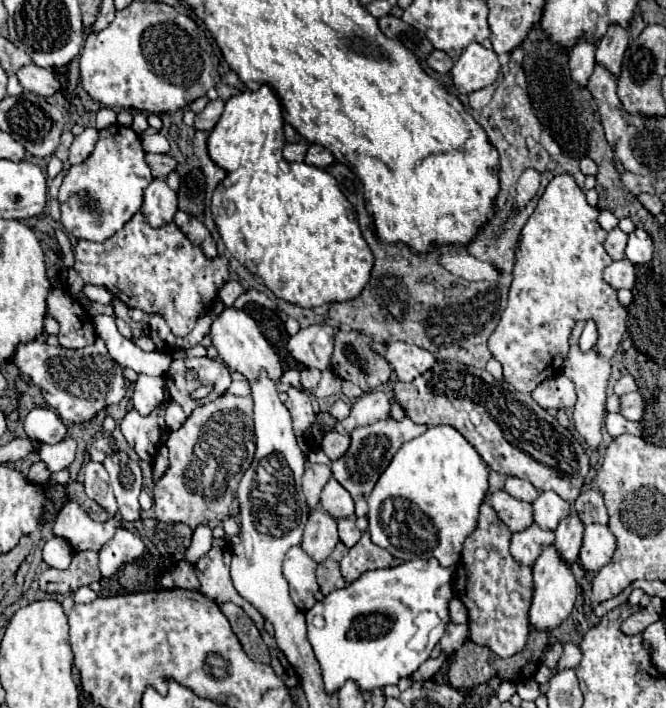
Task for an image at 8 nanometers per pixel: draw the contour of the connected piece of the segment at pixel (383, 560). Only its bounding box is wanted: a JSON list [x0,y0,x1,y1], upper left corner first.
[340,533,394,583]

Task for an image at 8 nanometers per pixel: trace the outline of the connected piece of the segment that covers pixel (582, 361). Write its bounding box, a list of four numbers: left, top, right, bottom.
[562,321,612,447]

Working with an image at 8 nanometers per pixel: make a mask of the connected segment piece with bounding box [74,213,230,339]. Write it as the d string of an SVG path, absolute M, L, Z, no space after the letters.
M136 213L124 229L102 243L78 241L74 259L74 267L84 283L106 287L128 307L162 315L172 333L180 339L194 329L202 313L212 309L218 291L230 277L230 263L226 257L206 257L176 223L154 229L146 223L142 213Z

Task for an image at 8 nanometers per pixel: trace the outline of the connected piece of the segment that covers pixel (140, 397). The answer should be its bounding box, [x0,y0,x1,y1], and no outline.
[132,375,164,415]

